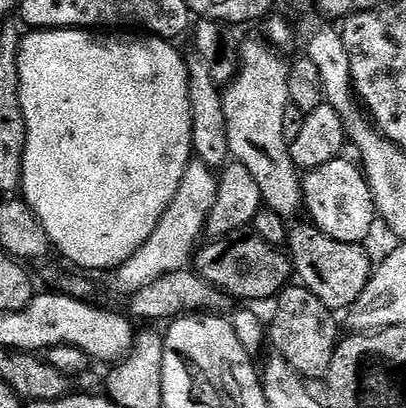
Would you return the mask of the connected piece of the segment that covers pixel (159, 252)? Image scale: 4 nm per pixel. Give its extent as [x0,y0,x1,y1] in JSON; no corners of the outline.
[116,161,218,293]

